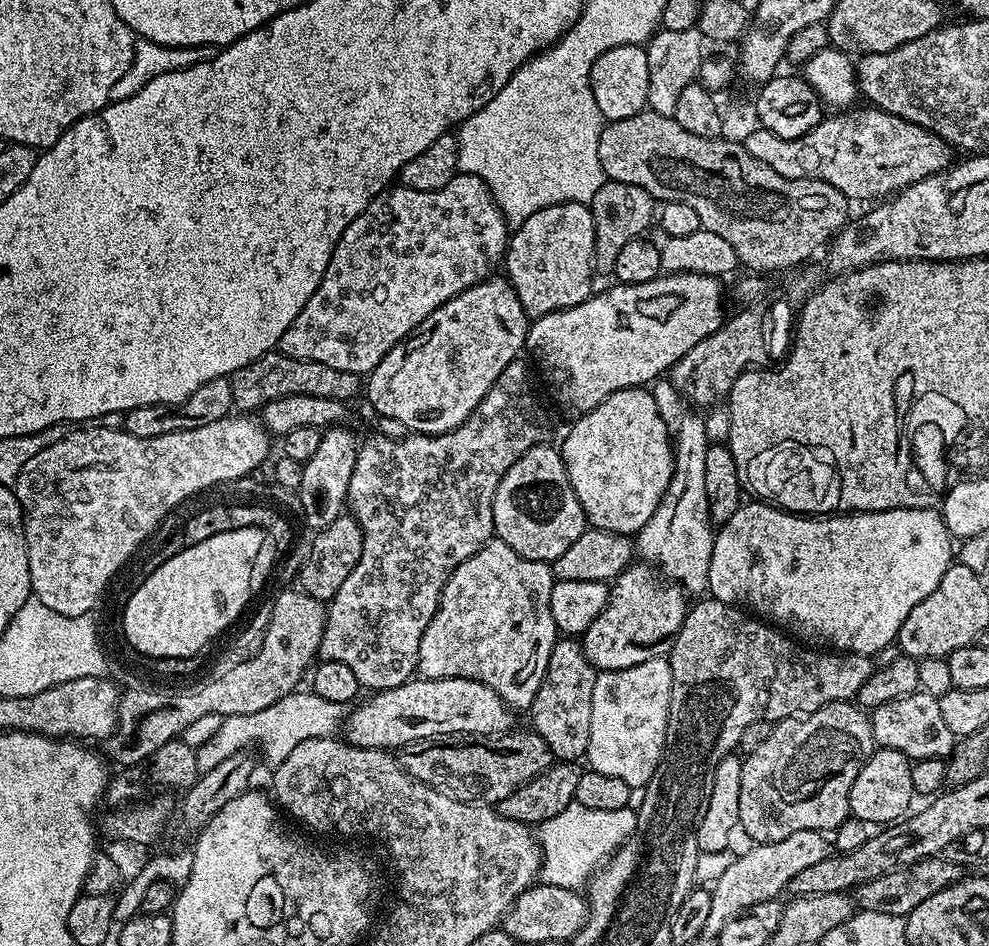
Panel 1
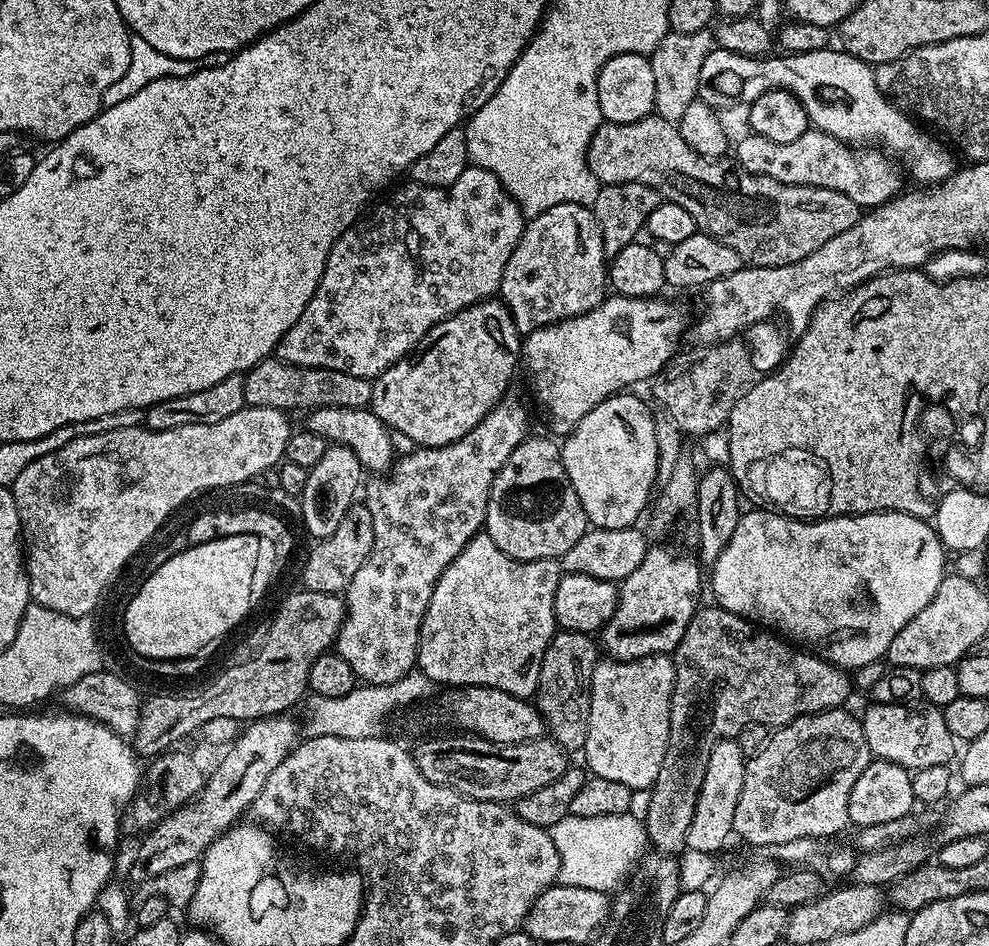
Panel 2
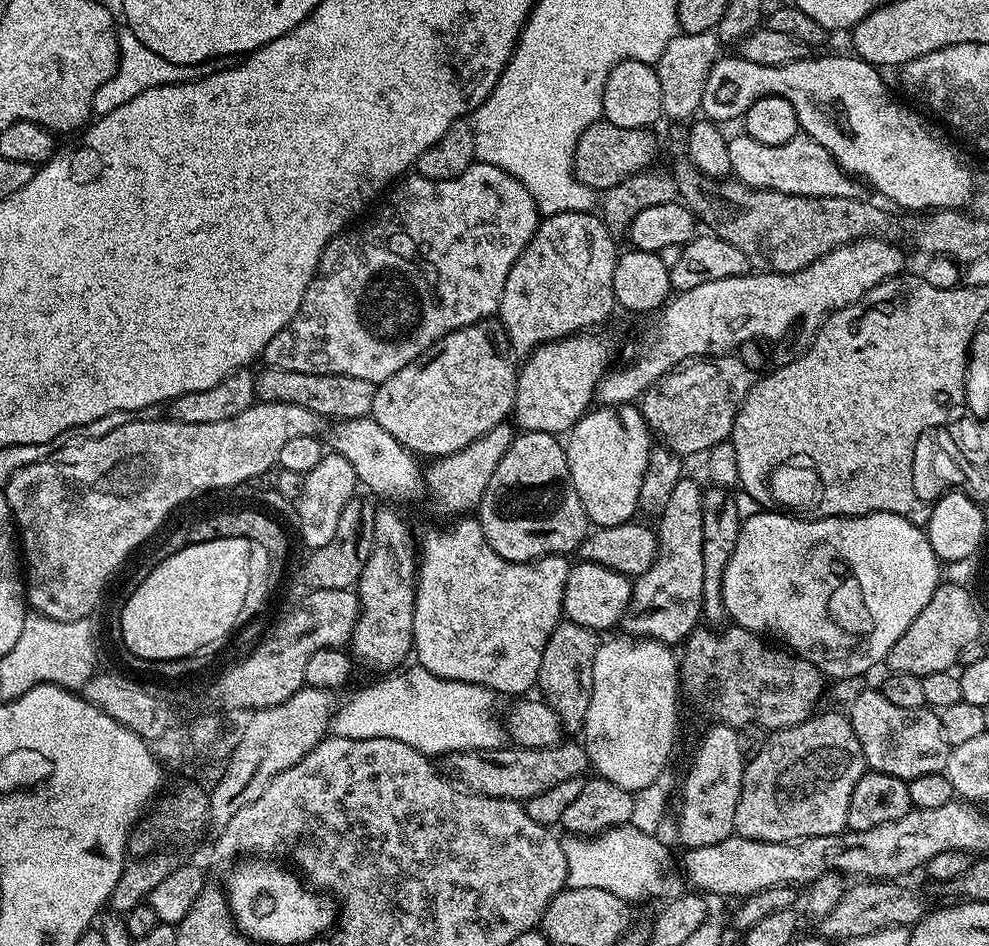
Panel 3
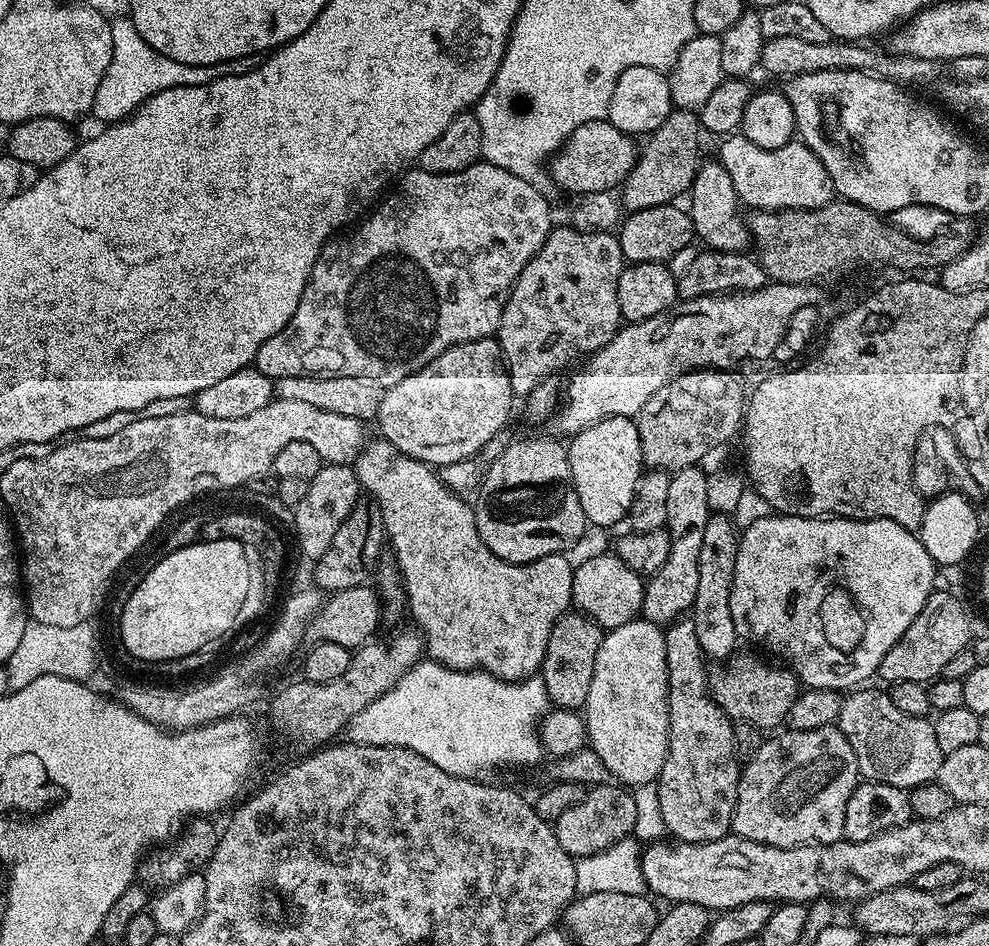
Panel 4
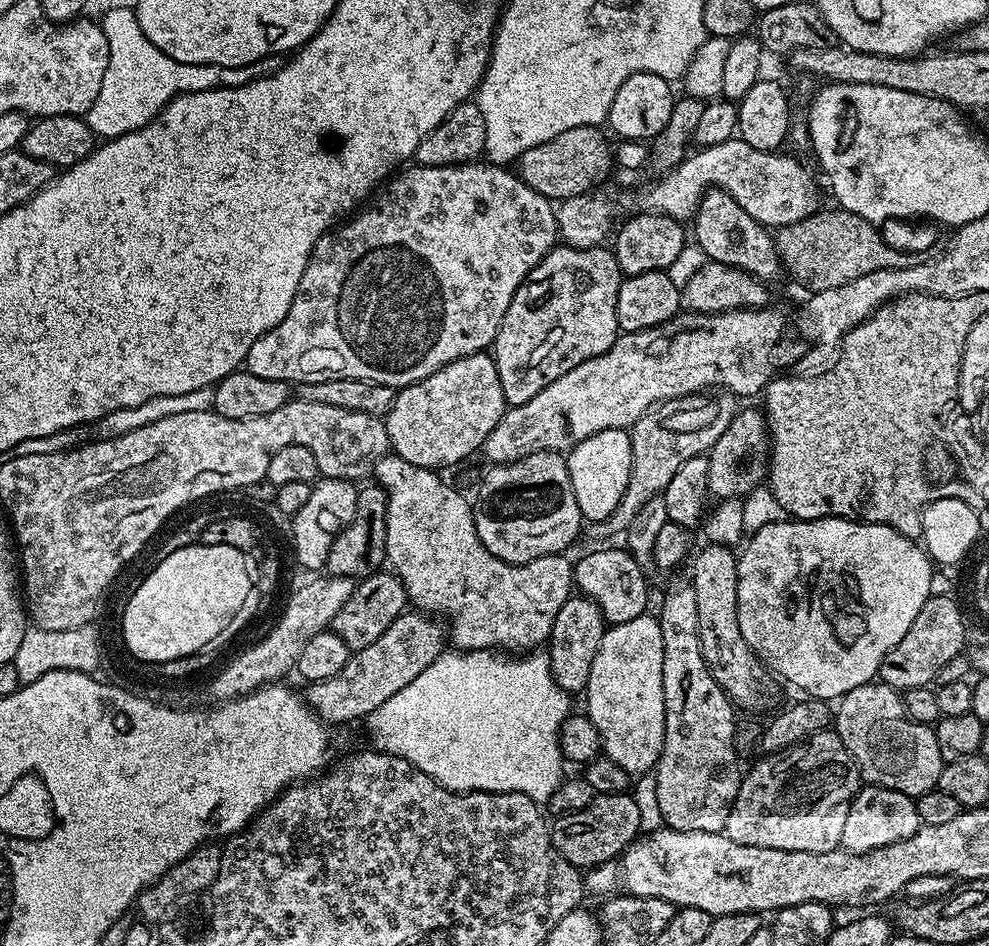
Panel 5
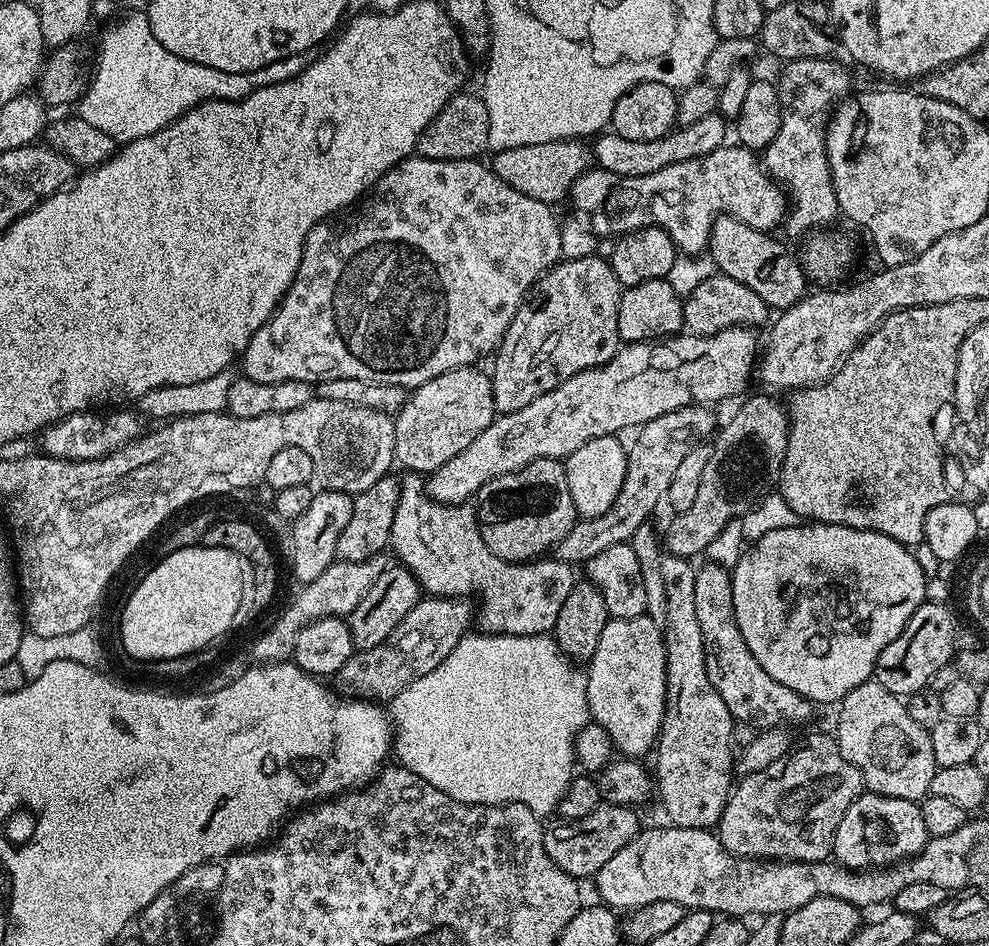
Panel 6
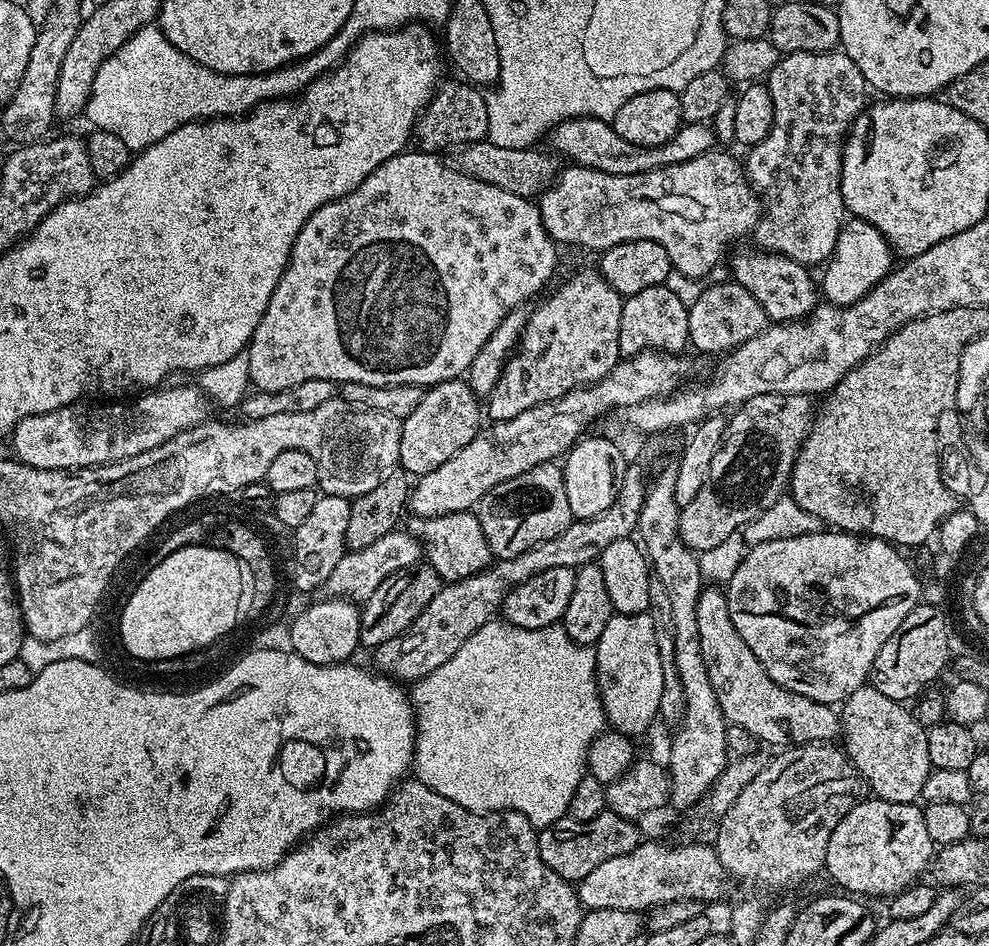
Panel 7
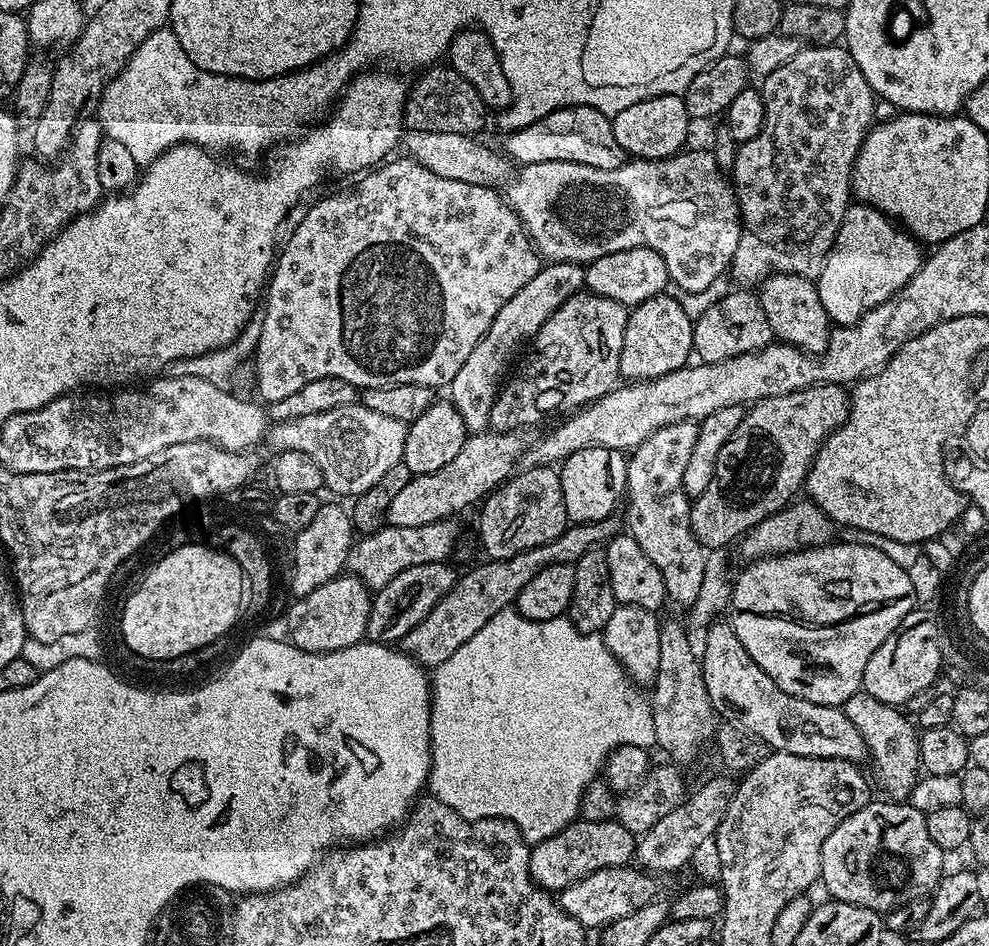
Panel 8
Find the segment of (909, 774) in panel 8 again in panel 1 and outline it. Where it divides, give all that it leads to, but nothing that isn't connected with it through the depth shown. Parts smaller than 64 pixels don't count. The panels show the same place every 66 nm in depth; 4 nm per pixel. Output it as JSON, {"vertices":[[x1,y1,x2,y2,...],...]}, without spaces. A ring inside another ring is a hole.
{"vertices":[[923,690,871,709,870,719,873,741,879,747,906,754,913,762,926,758,944,760,952,755,958,743,958,737,946,727,946,721,942,718,939,699]]}

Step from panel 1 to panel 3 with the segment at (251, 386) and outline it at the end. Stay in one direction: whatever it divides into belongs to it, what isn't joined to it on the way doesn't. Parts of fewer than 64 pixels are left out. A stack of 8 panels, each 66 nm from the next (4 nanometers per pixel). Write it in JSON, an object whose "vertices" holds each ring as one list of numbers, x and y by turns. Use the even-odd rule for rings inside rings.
{"vertices":[[265,367,264,373,256,376,256,394,263,403,273,404,282,402,290,406,302,406,322,418,333,416,333,421,357,420,363,416,371,416,374,406,374,394,376,385,370,383,366,378,350,378,349,376,339,376,338,374,298,374,294,370,278,370,277,368]]}

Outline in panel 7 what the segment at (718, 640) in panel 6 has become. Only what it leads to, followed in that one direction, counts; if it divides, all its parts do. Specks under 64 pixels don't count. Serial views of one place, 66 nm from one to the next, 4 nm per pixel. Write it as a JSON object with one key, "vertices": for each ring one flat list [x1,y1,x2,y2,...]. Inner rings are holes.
{"vertices":[[705,586,700,590,698,606,696,607,698,618,698,638,700,639,700,653,706,662,706,670,710,674,710,686,714,686,714,698,718,698,718,706,722,706,722,714,729,724,743,726,750,730,756,739,768,744,784,744,780,746,803,746,806,744,822,744,832,742,841,735,840,714,831,704,814,702,802,694,794,694,778,682,770,678,770,674,754,658,754,650,746,646,742,634,738,634,733,620,730,618,730,606,728,605,728,593,720,586]]}

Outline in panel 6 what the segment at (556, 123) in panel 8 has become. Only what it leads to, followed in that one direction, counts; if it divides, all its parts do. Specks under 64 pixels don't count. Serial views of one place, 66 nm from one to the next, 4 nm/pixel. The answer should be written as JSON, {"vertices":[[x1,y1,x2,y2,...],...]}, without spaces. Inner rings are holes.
{"vertices":[[718,111,706,114,698,122,690,122,685,128,677,127,662,138,654,138,646,142,634,142,634,138,622,138,611,130,595,137,594,160,599,167,610,174,619,176,645,176,654,174,671,164,686,162,690,158,702,158,702,154,714,154,714,150,725,147,724,140,730,136,729,121]]}

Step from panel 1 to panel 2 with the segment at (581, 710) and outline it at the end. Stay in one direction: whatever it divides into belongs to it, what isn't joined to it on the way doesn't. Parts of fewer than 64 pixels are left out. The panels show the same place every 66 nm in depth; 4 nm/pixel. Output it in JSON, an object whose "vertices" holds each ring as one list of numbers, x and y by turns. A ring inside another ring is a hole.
{"vertices":[[563,630,557,631,556,635,552,637,552,640,546,646,544,651,544,657,542,658,542,670,540,671,540,677,538,678,538,686,536,687,536,695,534,697,534,703,536,709,542,714,544,719,544,727,547,735,554,741,557,746,564,749,569,754,579,753,583,749,584,743,586,742,586,730,590,726,590,698,592,697,592,669,597,663,598,657,596,657,596,648,598,652,598,644,596,644,591,635,586,632,566,632]]}

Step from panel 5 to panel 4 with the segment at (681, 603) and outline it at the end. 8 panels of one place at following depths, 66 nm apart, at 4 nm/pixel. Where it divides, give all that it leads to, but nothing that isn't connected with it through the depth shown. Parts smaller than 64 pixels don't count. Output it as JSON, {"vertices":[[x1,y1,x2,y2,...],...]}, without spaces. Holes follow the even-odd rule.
{"vertices":[[681,618,672,621,671,624,664,628,664,641,666,642,666,670,668,671,668,753,666,754,666,762,662,766,658,779,655,781,656,788,656,804,660,807,660,820,668,827,668,832,677,841,685,844,705,844,706,842,714,842,732,832,732,815,734,814,734,806,736,805,736,795,738,794,738,782,740,781,741,763,736,758,734,750,734,734,732,733,733,721,728,719,728,715,724,713,720,707,714,702,712,693,708,691,709,669,704,669,706,665,706,657,704,651,700,649,698,642,698,633,694,631,694,622,691,618]]}

